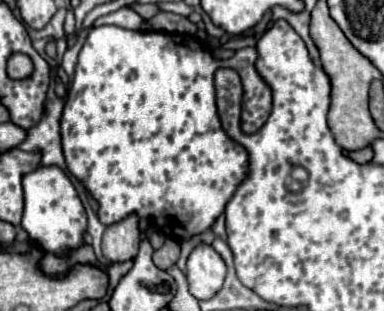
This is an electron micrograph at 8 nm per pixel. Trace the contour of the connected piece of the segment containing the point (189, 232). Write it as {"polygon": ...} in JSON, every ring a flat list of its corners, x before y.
{"polygon":[[98,26,92,28,80,54,78,54,78,64,76,64,76,76,74,76,74,90,70,88,64,112,62,112,62,120,60,120,60,134,62,134,62,148,64,148,64,158,66,158,66,166,68,170,78,178,78,182,90,192,90,196,98,202,98,218,102,224,110,226,114,222,120,222,122,218,128,218,130,214,138,214,138,218,152,218,156,222,158,228,162,228,162,232,166,236,177,238,178,240,190,240,206,230,210,230,218,216,224,214,226,202,230,202,230,198,234,196,234,190,242,184,242,178,246,178,248,174,248,154,246,150,242,150,242,146,238,142,234,142,220,124,218,118,218,110,216,110,216,94,214,94,214,72,218,68,234,68,238,72,242,87,242,113,241,128,248,134,258,132,266,118,270,116,270,108,272,108,272,90,270,86,260,78,260,74,256,72,256,50,254,48,242,48,238,50,232,58,228,60,216,60,212,56,212,52,200,44,200,40,196,36,190,34,168,34,168,32,138,32,138,30,126,30,120,26]]}

